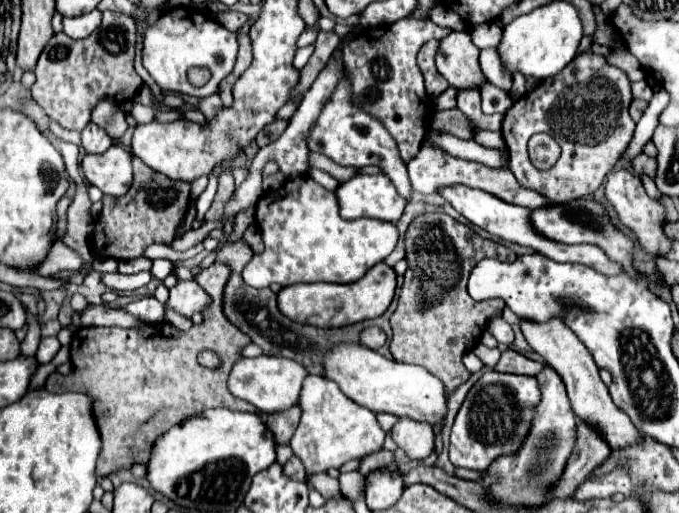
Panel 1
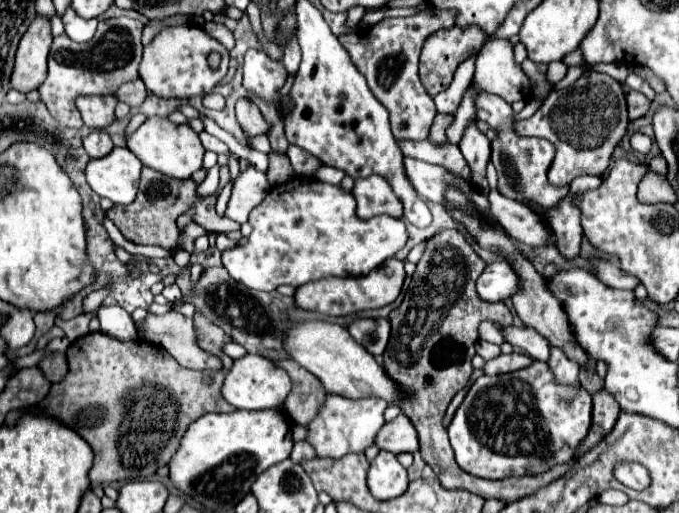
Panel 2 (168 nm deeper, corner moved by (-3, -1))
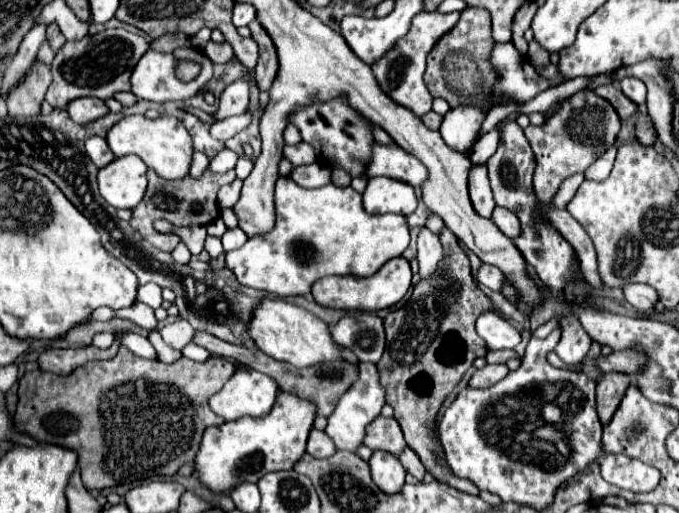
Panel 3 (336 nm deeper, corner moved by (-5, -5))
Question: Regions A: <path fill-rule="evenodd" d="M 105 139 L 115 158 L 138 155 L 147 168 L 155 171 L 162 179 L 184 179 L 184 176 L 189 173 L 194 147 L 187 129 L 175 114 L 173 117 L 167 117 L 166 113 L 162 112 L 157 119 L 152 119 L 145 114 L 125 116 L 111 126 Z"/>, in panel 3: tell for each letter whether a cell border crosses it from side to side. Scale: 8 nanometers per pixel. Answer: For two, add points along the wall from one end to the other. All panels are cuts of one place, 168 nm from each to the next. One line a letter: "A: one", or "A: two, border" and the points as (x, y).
A: one

